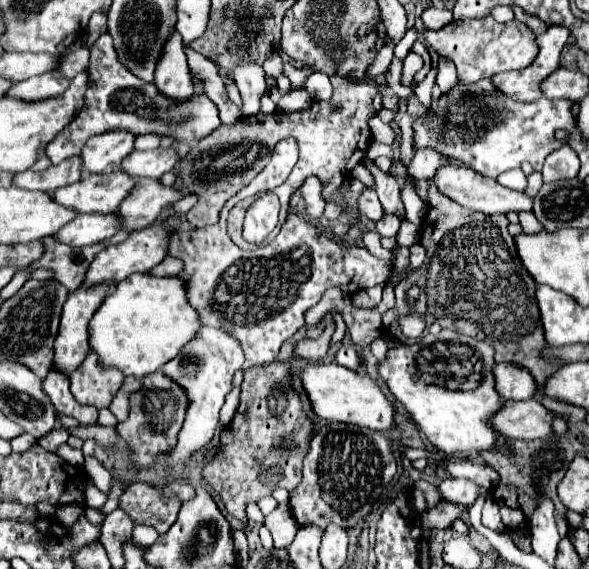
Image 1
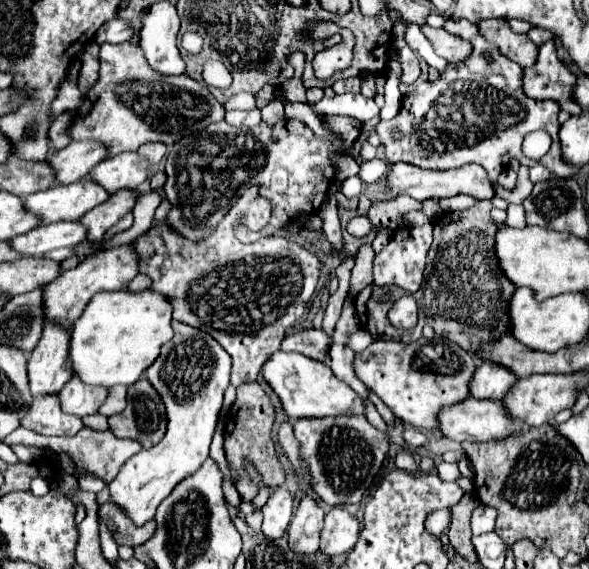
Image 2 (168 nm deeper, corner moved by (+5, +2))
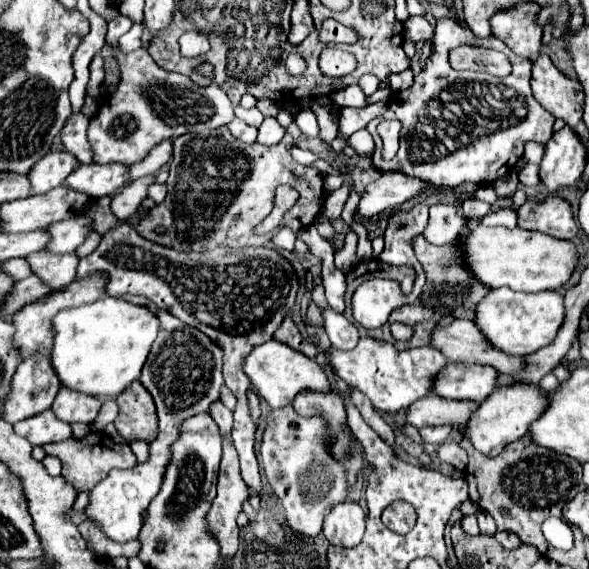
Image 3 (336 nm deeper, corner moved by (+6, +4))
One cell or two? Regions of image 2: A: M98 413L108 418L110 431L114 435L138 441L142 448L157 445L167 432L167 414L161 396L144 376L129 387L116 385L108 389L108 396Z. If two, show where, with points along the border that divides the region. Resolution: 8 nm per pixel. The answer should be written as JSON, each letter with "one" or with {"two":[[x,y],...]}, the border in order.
{"A":{"two":[[128,387],[125,393],[126,404],[124,408],[108,418]]}}

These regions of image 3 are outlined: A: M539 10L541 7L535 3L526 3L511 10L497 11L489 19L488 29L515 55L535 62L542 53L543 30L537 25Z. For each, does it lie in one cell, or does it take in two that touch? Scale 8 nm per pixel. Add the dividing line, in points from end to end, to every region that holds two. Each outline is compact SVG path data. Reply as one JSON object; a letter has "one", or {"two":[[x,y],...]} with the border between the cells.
{"A":"one"}

